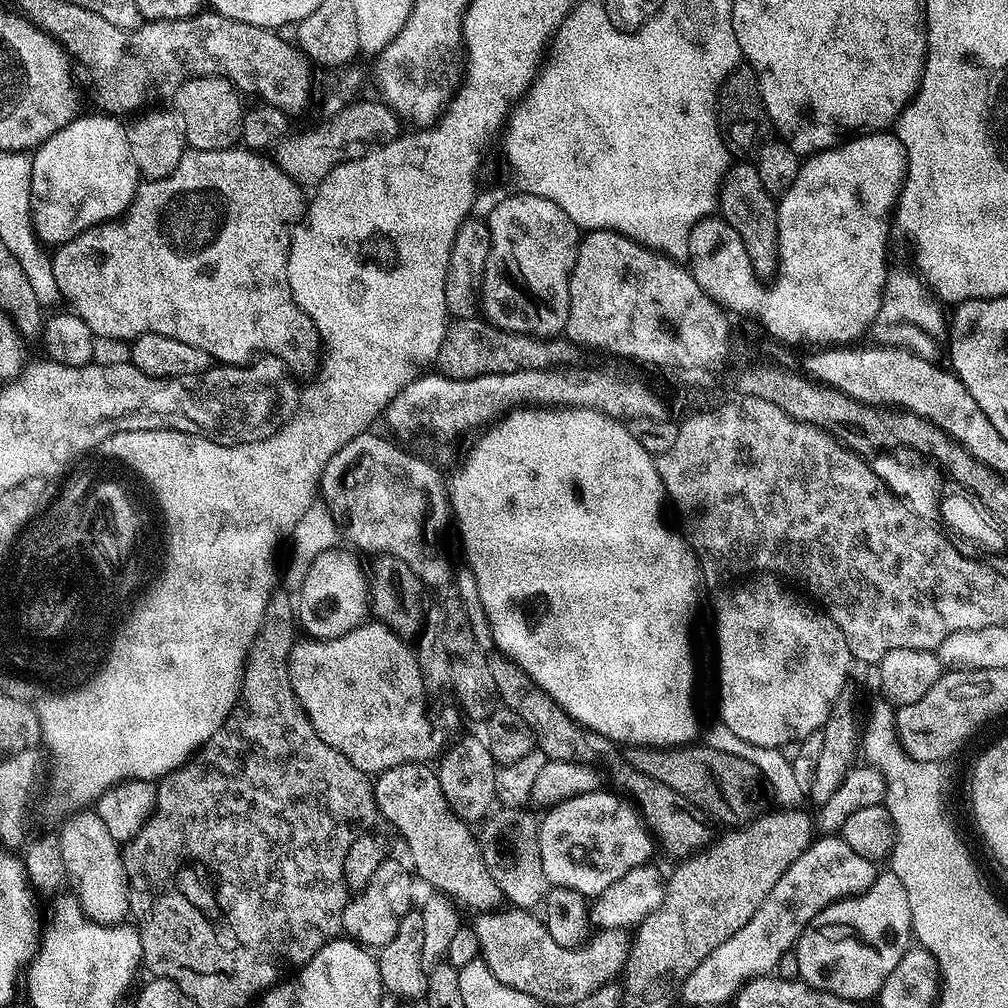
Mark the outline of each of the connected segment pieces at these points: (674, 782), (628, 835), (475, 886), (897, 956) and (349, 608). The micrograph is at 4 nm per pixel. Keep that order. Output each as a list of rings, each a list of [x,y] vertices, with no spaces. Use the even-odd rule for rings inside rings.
[[[632,746],[625,751],[627,761],[634,770],[647,774],[670,786],[674,794],[692,796],[700,786],[700,768],[705,768],[716,778],[716,788],[724,799],[724,804],[740,819],[740,822],[755,820],[760,808],[760,786],[762,790],[762,779],[760,771],[746,758],[737,758],[735,754],[726,754],[722,750],[714,750],[707,746],[681,746],[678,748],[646,748],[643,746]]]
[[[595,790],[581,796],[570,797],[558,805],[549,807],[539,821],[540,849],[542,850],[542,870],[546,874],[549,885],[557,888],[569,888],[580,892],[585,898],[599,898],[602,890],[622,874],[630,874],[630,870],[649,863],[653,858],[654,841],[644,821],[640,819],[639,812],[627,799],[621,798],[615,791],[602,792]]]
[[[438,777],[434,780],[400,780],[400,784],[384,784],[384,808],[377,809],[377,813],[383,819],[387,819],[402,834],[414,864],[412,868],[415,875],[434,887],[431,889],[478,914],[495,911],[503,903],[504,899],[498,884],[490,876],[490,870],[487,869],[486,862],[482,859],[479,839],[474,832],[470,832],[471,827],[467,822],[461,820],[450,807]]]
[[[892,876],[889,884],[877,882],[861,896],[831,904],[804,927],[794,949],[799,979],[838,998],[857,1002],[871,996],[873,999],[886,978],[890,978],[890,970],[894,970],[909,951],[908,940],[910,944],[912,939],[910,901],[906,899],[901,880]]]
[[[340,546],[327,549],[310,565],[310,570],[306,573],[306,580],[298,593],[298,624],[304,628],[309,637],[318,640],[333,640],[339,636],[345,636],[348,632],[359,628],[365,623],[367,612],[370,612],[370,580],[360,568],[352,568],[351,551],[343,552]]]

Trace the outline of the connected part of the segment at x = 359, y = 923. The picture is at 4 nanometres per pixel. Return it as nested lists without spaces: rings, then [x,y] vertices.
[[[385,859],[384,864],[374,870],[370,882],[366,882],[361,892],[355,893],[354,899],[344,909],[343,935],[369,950],[384,948],[386,942],[398,934],[398,922],[402,922],[407,912],[413,911],[412,880],[411,871],[403,872],[398,861]]]

